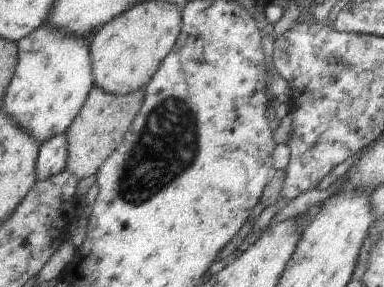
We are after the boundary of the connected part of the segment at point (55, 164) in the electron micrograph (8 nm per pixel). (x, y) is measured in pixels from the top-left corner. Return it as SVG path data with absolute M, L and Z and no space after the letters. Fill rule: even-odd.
M66 134L54 136L40 147L35 167L36 180L44 181L64 170L68 159Z

